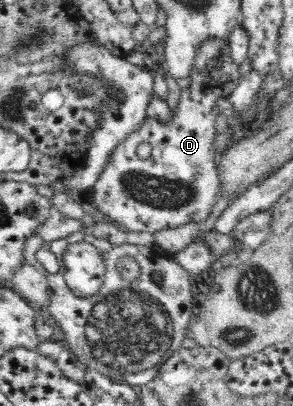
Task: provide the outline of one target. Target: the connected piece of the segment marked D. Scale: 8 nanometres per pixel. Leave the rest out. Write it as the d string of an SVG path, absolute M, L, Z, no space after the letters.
M215 36L206 38L194 54L192 70L187 77L188 87L181 88L177 106L170 109L170 118L144 118L144 122L134 132L130 132L112 152L98 181L91 188L93 194L86 201L92 202L90 204L110 221L127 229L131 238L149 240L156 232L207 220L210 210L221 196L221 183L217 172L218 154L215 147L216 117L213 115L213 108L218 105L220 98L226 99L226 96L230 96L239 81L244 79L239 66L240 64L232 60L228 39Z

